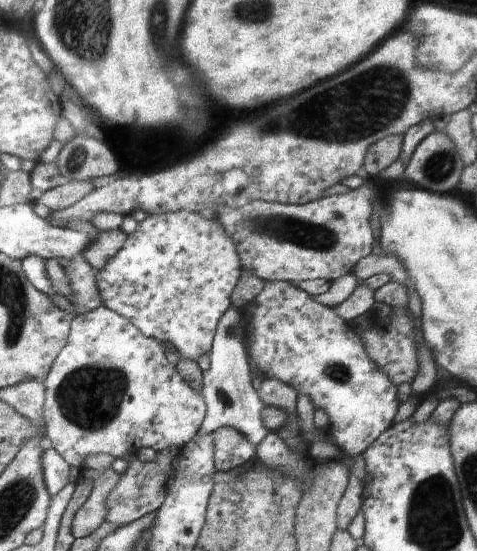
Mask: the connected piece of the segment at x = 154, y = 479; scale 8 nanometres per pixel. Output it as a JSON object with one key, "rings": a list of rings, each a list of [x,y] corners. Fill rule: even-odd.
{"rings":[[[179,446],[159,450],[156,458],[150,462],[139,459],[138,455],[127,454],[125,460],[130,466],[123,474],[119,485],[109,494],[106,521],[117,524],[119,528],[143,519],[147,514],[158,512],[167,501],[182,460],[183,449]]]}

